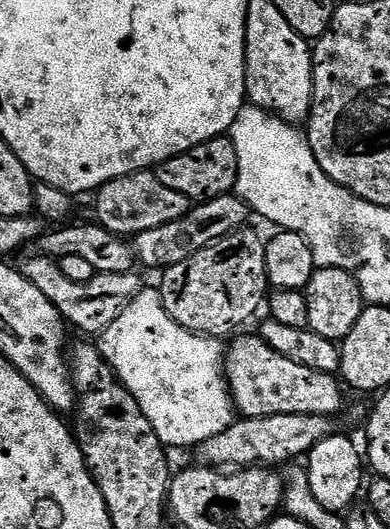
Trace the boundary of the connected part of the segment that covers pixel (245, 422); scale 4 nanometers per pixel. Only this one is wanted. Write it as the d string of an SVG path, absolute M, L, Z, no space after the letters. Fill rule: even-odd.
M273 415L272 417L252 417L251 419L238 417L228 429L224 429L224 433L216 433L216 437L198 444L196 448L197 462L201 466L211 469L219 469L218 467L226 467L222 469L245 469L259 465L274 465L270 463L286 465L291 461L301 460L310 454L310 450L316 442L314 423L316 423L316 419L312 415Z

